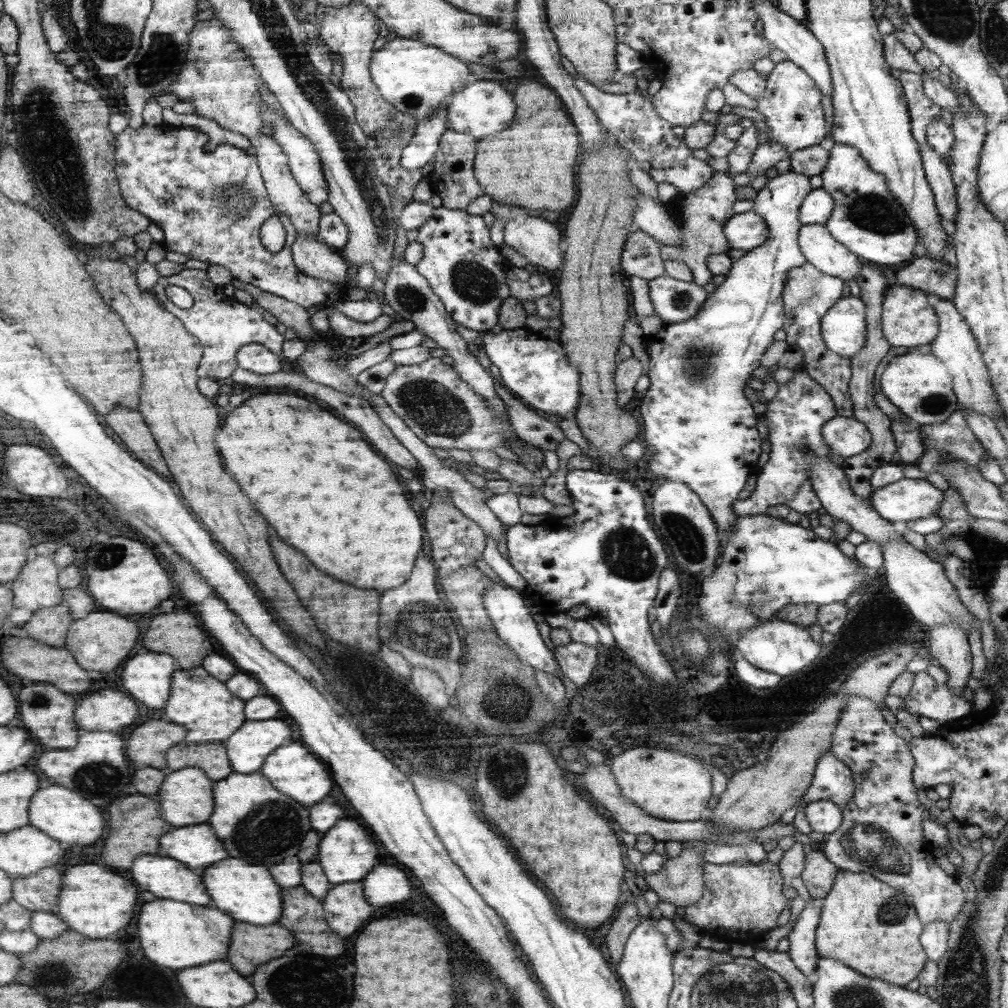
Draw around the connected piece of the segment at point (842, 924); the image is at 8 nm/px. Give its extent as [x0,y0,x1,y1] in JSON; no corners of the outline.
[815,870,928,987]

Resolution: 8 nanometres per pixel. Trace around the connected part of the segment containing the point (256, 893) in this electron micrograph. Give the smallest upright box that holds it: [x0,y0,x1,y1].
[200,858,284,926]

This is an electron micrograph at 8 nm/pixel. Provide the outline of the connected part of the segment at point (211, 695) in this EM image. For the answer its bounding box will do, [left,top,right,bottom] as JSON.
[164,665,248,744]

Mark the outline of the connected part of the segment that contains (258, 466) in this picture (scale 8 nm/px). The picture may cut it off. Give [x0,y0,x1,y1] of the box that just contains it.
[218,394,422,592]

